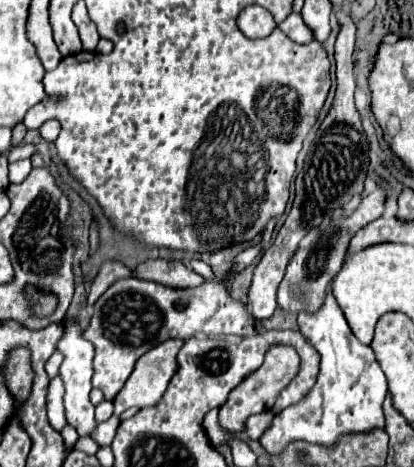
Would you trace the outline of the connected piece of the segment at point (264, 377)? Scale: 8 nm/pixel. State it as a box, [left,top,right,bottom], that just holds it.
[220,344,300,432]

